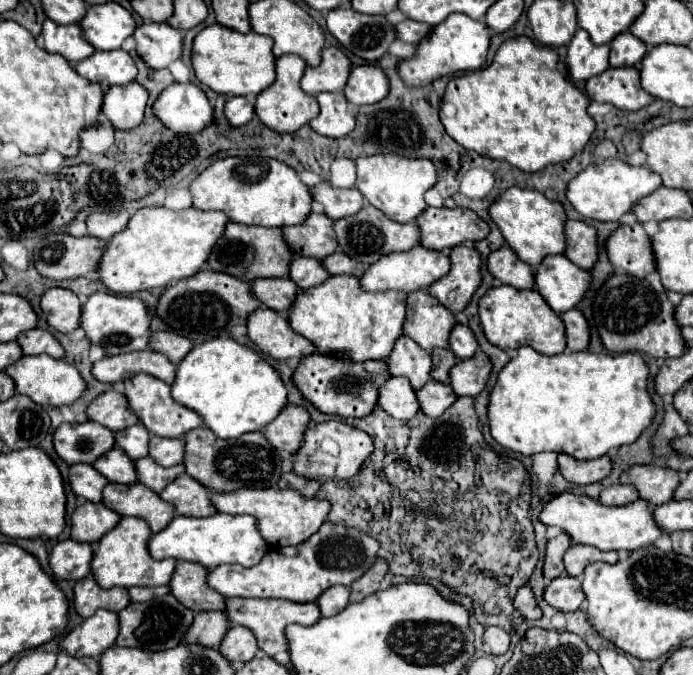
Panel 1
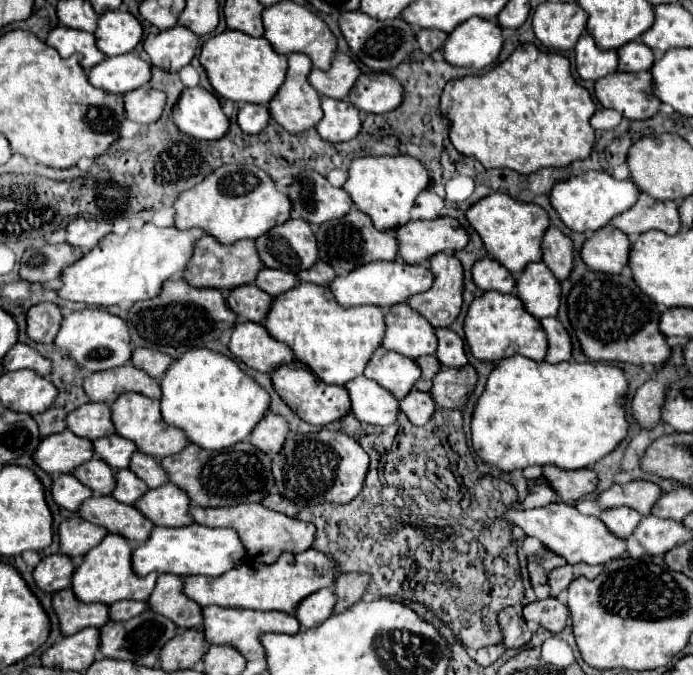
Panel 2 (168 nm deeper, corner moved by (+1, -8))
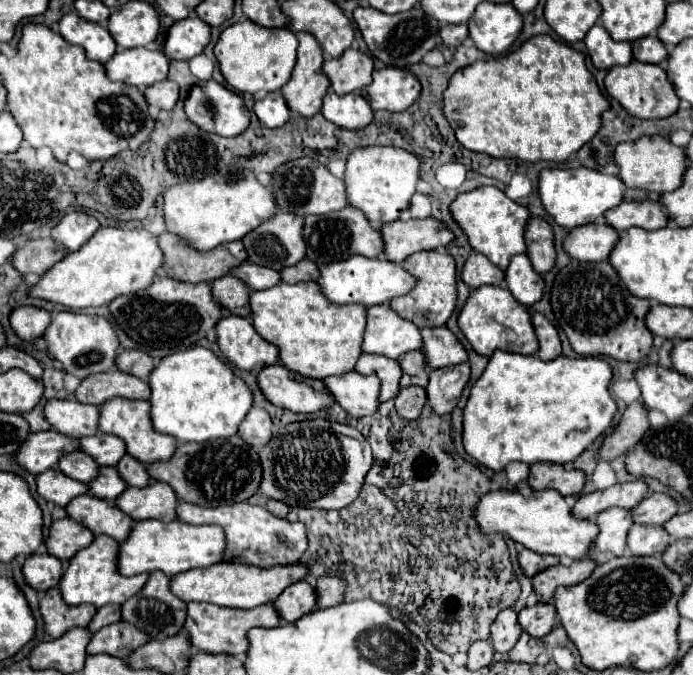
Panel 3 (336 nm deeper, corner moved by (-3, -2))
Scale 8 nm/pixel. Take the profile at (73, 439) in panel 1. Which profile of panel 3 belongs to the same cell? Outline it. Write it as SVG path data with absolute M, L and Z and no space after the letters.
M46 430L30 434L30 438L16 452L16 462L32 474L42 474L48 468L56 468L64 454L78 450L76 438L66 438L58 430Z

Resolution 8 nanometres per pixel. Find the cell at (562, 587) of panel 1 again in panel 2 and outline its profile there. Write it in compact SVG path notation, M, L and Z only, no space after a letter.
M546 598L546 600L536 600L528 606L524 606L522 616L526 622L542 626L550 632L562 632L568 620L566 604L560 602L558 598Z

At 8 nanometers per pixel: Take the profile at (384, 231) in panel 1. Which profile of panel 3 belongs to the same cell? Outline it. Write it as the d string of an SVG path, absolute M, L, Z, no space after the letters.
M346 206L340 212L330 214L318 214L318 216L306 216L304 224L304 242L306 242L306 256L314 260L318 266L346 260L354 254L362 254L366 258L382 256L384 254L384 238L380 236L380 230L372 228L368 218L362 214L362 210L354 206Z

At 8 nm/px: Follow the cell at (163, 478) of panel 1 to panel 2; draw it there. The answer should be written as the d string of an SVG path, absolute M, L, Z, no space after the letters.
M114 470L116 486L112 490L112 498L116 498L122 504L134 504L148 488L138 480L130 470Z

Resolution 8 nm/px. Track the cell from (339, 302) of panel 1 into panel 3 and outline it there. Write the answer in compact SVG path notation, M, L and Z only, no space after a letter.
M318 282L278 284L252 292L252 324L256 332L280 348L280 364L306 378L328 378L352 372L362 356L362 330L366 330L364 306L338 306L330 302Z

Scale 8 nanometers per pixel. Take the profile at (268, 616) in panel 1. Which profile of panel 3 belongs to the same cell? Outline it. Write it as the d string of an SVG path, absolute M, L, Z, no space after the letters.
M190 602L188 604L188 618L184 624L184 630L192 642L194 648L200 648L204 652L224 652L224 654L232 654L236 658L244 656L248 650L248 642L246 642L246 632L254 626L262 626L262 628L276 628L280 626L282 618L278 618L278 612L274 610L272 604L264 604L264 606L256 606L250 610L242 610L242 608L224 608L224 606L214 606L214 604L202 604L202 602Z

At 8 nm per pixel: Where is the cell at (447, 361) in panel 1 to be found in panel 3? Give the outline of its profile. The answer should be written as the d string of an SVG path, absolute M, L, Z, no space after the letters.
M420 350L408 352L408 354L404 354L404 358L400 358L400 366L404 370L402 380L400 380L402 388L406 388L406 386L422 386L424 388L428 384L430 368L424 362L426 362L426 358L422 358Z

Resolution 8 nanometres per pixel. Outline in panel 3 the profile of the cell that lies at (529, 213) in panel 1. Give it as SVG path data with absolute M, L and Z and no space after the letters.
M482 186L472 192L460 194L452 202L450 210L452 210L452 216L456 218L456 222L460 224L460 228L466 232L470 246L474 250L482 252L484 256L488 256L488 260L494 262L496 266L500 266L502 270L506 270L506 266L510 264L510 258L514 254L526 254L524 232L526 232L526 222L530 220L532 214L518 202L510 200L496 186Z

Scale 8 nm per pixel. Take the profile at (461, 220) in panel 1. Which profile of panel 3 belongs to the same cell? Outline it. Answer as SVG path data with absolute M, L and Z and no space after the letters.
M432 216L398 220L382 226L380 232L386 246L384 254L392 262L404 262L404 258L420 250L436 250L440 246L448 246L456 238L444 222Z

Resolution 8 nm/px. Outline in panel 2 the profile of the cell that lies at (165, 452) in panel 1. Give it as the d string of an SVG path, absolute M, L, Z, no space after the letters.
M134 452L130 458L130 466L128 466L140 480L146 482L148 488L158 488L166 482L166 474L162 472L162 466L158 464L156 458Z

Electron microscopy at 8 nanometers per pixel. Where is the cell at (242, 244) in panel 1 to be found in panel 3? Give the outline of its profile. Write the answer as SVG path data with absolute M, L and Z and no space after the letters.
M160 234L158 236L158 244L166 256L164 260L164 268L168 272L170 278L176 278L176 280L182 280L182 282L214 282L226 274L230 274L236 266L240 266L242 262L246 262L246 250L242 246L242 242L228 242L228 244L222 244L214 250L208 250L208 252L198 252L194 250L192 246L186 246L186 242L182 238L178 238L176 234Z

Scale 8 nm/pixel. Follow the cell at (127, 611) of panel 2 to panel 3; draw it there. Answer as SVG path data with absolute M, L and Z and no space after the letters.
M110 604L110 606L102 606L98 608L94 620L90 622L90 632L96 632L108 624L114 624L114 622L120 622L122 620L122 606L120 604Z

